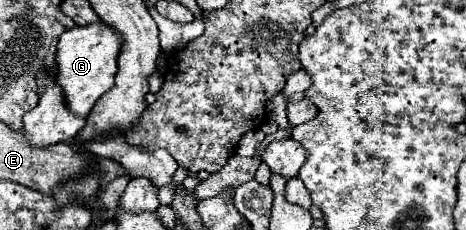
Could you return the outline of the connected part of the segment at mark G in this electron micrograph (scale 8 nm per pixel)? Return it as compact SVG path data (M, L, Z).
M104 21L82 25L82 27L72 27L62 33L58 41L58 51L56 51L56 65L58 65L58 83L64 89L66 105L72 109L72 113L86 117L94 103L114 87L114 77L116 77L116 63L118 63L118 53L122 47L122 35L106 25Z

